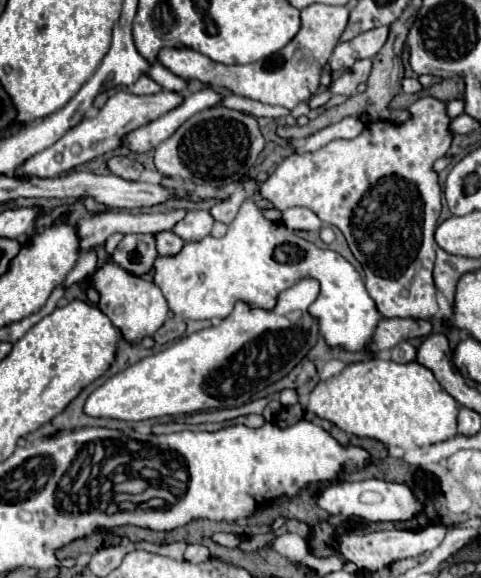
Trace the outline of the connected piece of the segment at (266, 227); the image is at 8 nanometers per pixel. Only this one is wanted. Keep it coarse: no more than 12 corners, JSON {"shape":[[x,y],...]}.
{"shape":[[252,196],[226,236],[158,256],[184,320],[274,308],[306,276],[326,342],[352,352],[380,314],[360,274],[266,220]]}

